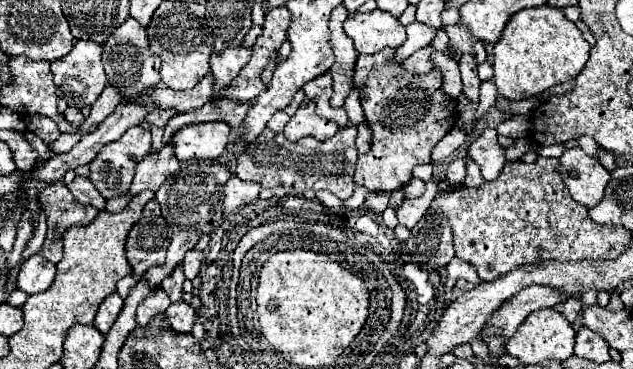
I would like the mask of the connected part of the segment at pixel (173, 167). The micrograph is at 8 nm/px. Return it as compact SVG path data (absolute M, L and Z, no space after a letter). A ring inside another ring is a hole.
M164 146L156 154L148 154L138 166L136 176L130 186L130 194L140 194L144 190L156 192L166 178L180 170L180 162L172 154L172 146Z

